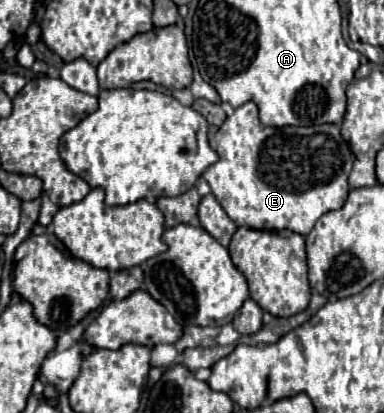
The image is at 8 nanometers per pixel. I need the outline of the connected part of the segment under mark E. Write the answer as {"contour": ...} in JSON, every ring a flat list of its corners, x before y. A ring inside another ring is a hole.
{"contour":[[247,102,233,110,233,114,223,122,217,134,209,138,209,144,219,154,219,160,203,172,203,178,209,182,213,196,219,200,227,216,237,226,247,226,255,230,287,228,291,232,307,236,323,214,331,210,341,210,347,200,347,178,351,174,355,156,349,150,349,144,343,140,337,124,271,128,259,122,257,106,253,102]]}

